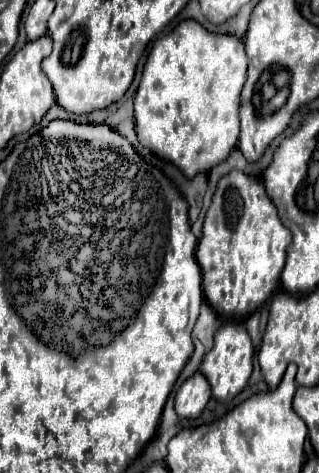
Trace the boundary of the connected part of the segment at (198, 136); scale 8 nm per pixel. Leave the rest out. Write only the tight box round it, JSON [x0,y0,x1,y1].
[134,20,246,178]

